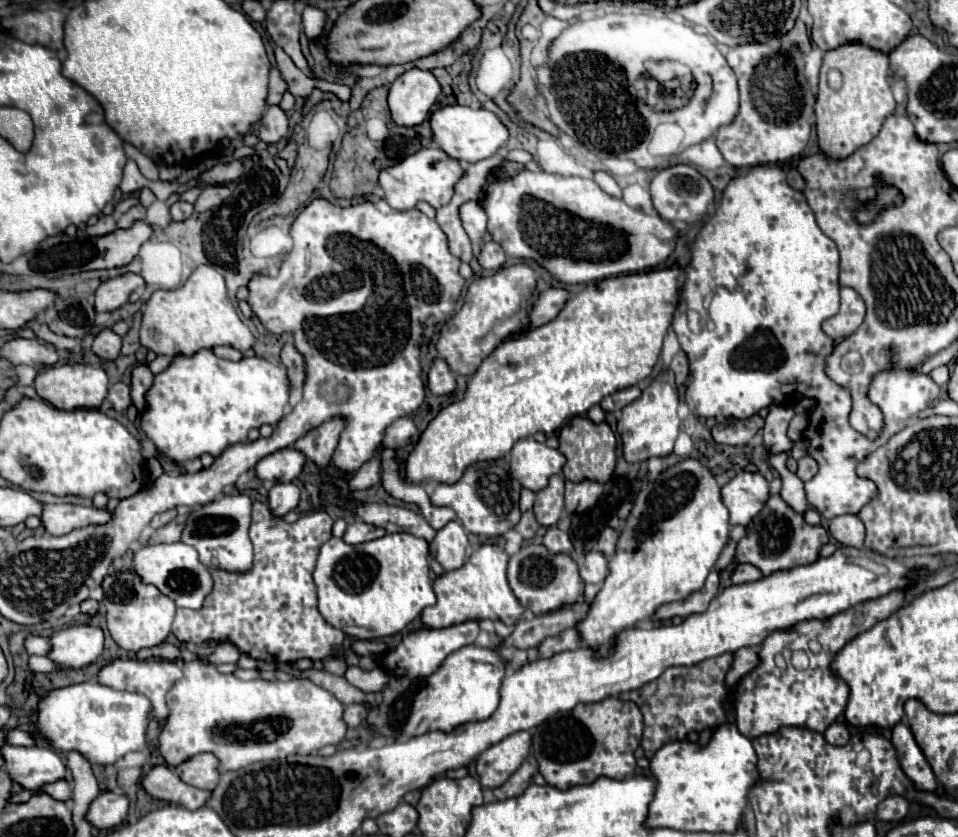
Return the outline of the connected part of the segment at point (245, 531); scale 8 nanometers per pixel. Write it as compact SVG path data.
M245 494L223 496L211 504L197 506L187 516L181 542L191 544L199 552L199 560L211 570L249 572L253 562L249 526L251 526L251 498Z

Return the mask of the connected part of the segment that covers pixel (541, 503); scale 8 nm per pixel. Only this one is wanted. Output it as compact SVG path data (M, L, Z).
M551 476L549 480L549 486L539 490L535 494L535 506L533 506L533 512L535 512L535 518L541 526L555 526L561 518L561 512L563 512L563 478L561 476Z

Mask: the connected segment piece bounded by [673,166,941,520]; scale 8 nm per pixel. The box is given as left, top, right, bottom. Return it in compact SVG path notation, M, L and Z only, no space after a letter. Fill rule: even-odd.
M755 166L751 168L745 176L737 176L733 178L727 188L723 190L723 198L721 198L721 204L715 212L715 216L701 228L701 232L697 234L697 240L691 248L691 262L687 266L687 280L683 284L683 290L681 290L681 302L679 302L679 308L675 312L675 318L673 318L673 330L679 338L679 344L681 344L681 350L687 354L687 360L691 364L691 380L687 382L687 390L685 390L685 402L687 406L691 408L691 412L695 416L705 416L705 418L715 418L717 422L719 420L729 420L729 418L735 418L735 420L743 420L743 418L749 418L753 414L757 414L761 408L765 406L771 406L771 404L789 404L793 400L803 400L803 398L813 398L817 404L813 408L813 412L809 414L809 448L807 448L807 454L819 464L819 472L809 480L805 482L805 494L807 494L807 502L811 508L815 508L825 520L833 520L835 516L841 516L841 514L857 514L867 502L871 502L875 496L877 496L877 486L873 480L867 480L863 476L859 476L855 470L859 466L859 462L863 462L871 452L875 452L879 446L887 444L887 440L897 434L899 430L903 430L907 424L915 422L917 420L917 414L923 412L929 404L933 404L939 394L941 394L941 386L937 386L929 374L921 374L917 372L917 368L889 368L889 370L883 370L883 372L877 372L871 380L871 386L869 386L869 396L873 400L873 404L877 404L883 414L885 414L885 428L883 428L883 434L877 438L877 440L869 440L865 436L861 436L859 432L855 432L851 426L849 426L849 412L851 412L851 394L847 388L835 384L827 372L825 372L825 366L827 366L827 356L833 352L835 348L835 340L831 340L823 330L821 330L821 322L829 316L835 316L839 312L839 252L837 252L837 246L831 238L827 238L821 228L817 226L815 222L815 216L803 196L803 192L799 190L793 190L787 180L785 180L785 172L781 166ZM689 310L695 310L699 312L701 316L701 332L695 334L687 328L687 312ZM775 340L779 342L779 346L783 348L785 354L775 354Z

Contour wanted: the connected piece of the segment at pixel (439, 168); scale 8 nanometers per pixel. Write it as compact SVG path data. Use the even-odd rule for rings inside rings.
M423 148L403 158L399 164L379 172L379 186L383 188L383 194L393 210L415 208L415 204L421 200L429 202L433 208L441 208L451 200L453 186L461 178L461 174L463 170L459 162L449 158L441 148Z

